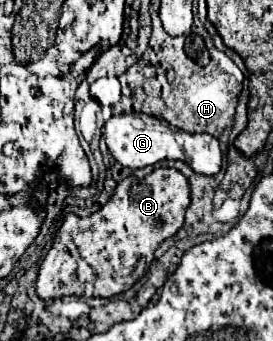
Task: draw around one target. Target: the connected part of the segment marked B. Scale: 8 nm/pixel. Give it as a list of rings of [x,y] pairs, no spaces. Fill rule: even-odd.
[[[160,167],[142,181],[134,175],[122,179],[110,201],[96,213],[88,217],[78,217],[74,213],[66,215],[52,249],[40,265],[36,295],[44,301],[66,295],[112,297],[130,289],[148,271],[158,245],[182,227],[188,205],[190,185],[178,169]],[[72,249],[92,267],[92,281],[78,281],[78,261]]]

